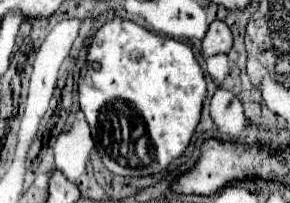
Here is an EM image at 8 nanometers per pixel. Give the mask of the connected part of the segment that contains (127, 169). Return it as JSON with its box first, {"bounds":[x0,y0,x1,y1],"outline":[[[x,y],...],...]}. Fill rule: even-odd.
{"bounds":[78,17,206,177],"outline":[[[114,17],[96,31],[88,47],[86,65],[80,69],[78,79],[80,109],[92,129],[96,151],[100,153],[106,169],[114,175],[146,177],[168,171],[172,161],[180,157],[190,143],[200,121],[204,97],[206,83],[192,49],[182,41],[154,35],[124,17]]]}

